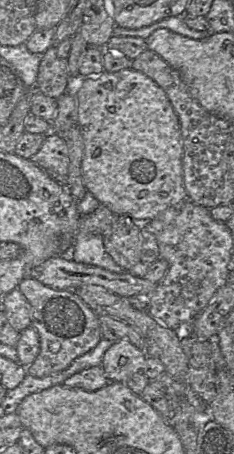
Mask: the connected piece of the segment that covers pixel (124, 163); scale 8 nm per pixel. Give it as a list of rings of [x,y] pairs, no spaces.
[[[132,68],[80,79],[74,84],[78,126],[84,153],[81,172],[86,189],[116,215],[125,215],[144,223],[168,207],[188,199],[184,187],[181,127],[165,91],[144,73]]]

